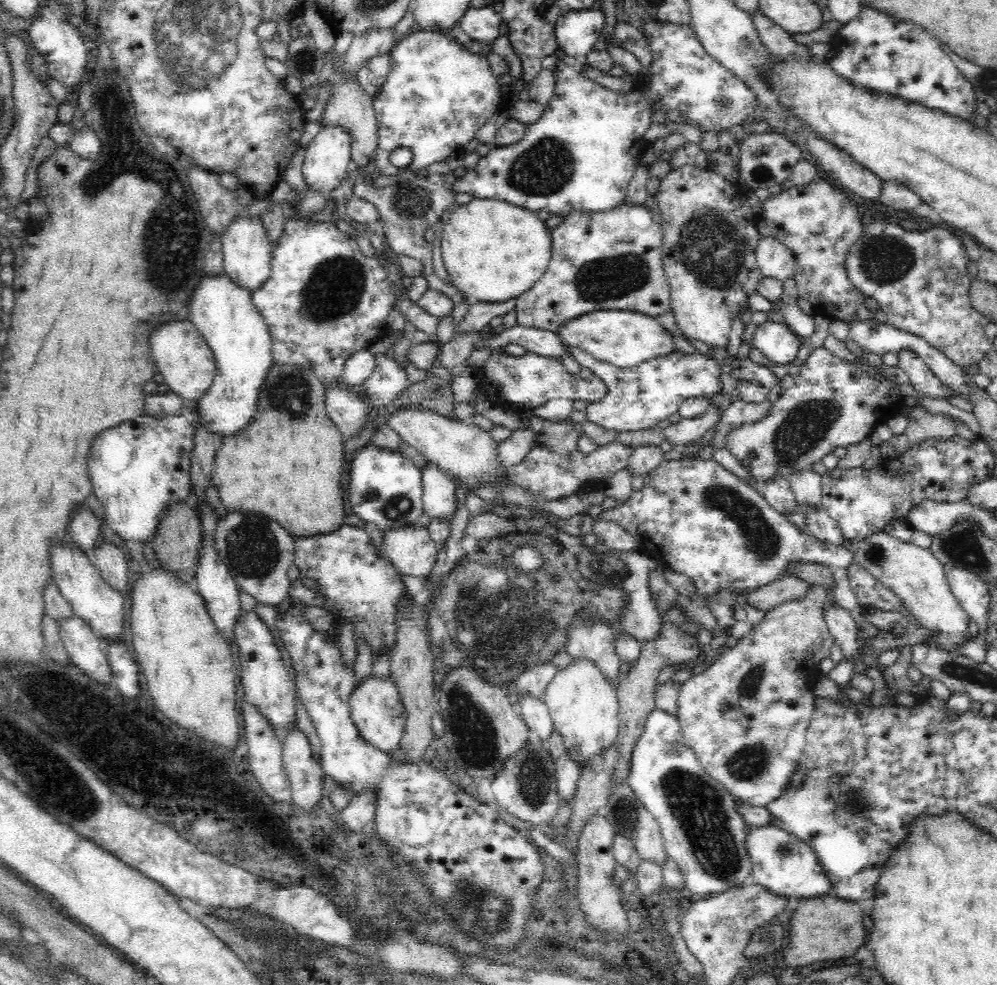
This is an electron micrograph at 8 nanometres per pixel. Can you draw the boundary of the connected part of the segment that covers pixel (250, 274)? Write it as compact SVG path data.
M236 218L230 222L228 230L222 234L222 254L224 254L224 274L232 284L246 292L256 292L272 272L272 244L266 236L262 218Z

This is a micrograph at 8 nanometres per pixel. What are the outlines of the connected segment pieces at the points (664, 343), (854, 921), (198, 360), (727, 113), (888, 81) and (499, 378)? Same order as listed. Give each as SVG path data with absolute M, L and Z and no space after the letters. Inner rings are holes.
M598 310L590 312L586 316L580 316L578 320L570 320L564 328L558 330L558 336L562 342L570 348L580 348L588 354L592 354L596 360L616 366L616 368L638 368L638 364L654 360L658 356L666 356L674 352L672 346L672 334L666 332L654 318L632 312L632 310Z
M832 894L814 900L802 900L790 918L788 946L784 948L786 966L812 966L816 962L842 960L852 956L858 946L866 944L868 932L864 922L864 910L858 904L834 898Z
M178 320L158 326L150 334L152 360L156 362L160 374L164 376L164 384L170 386L170 392L176 392L186 404L198 402L212 386L216 376L216 360L214 352L206 344L206 338L196 330L190 320Z
M600 8L588 10L588 12L570 12L570 14L562 16L562 18L556 22L556 28L554 28L556 42L558 42L558 48L564 50L566 56L564 56L564 60L558 60L558 64L556 64L556 66L558 66L558 68L554 70L556 88L554 88L554 96L552 96L550 104L546 106L546 110L544 110L544 114L540 116L540 120L538 120L536 124L530 124L530 126L528 126L526 136L524 136L520 142L516 142L514 146L502 146L502 148L492 146L492 150L488 152L488 156L480 158L480 162L478 162L472 170L466 170L466 174L454 182L454 190L456 190L458 194L466 192L466 194L472 194L472 196L476 196L476 198L480 198L480 200L506 200L508 204L526 208L526 210L530 210L530 212L534 212L534 214L538 214L540 210L548 210L550 216L556 214L556 216L560 216L560 218L566 218L570 212L576 212L576 210L608 212L608 210L612 210L612 208L618 208L618 206L624 206L624 204L626 204L628 186L630 186L630 180L632 180L632 176L634 176L634 172L636 172L636 170L632 170L632 168L638 168L638 166L642 164L642 162L640 162L642 154L652 146L652 144L648 144L648 142L644 140L644 132L648 132L648 126L650 126L650 122L652 122L652 118L650 118L650 116L652 116L652 110L650 110L650 106L648 106L648 100L650 100L650 102L654 100L654 108L656 108L656 110L668 110L668 108L670 108L670 110L678 110L678 112L682 114L680 118L682 118L684 124L692 124L694 128L700 128L700 132L714 132L716 136L718 136L718 130L724 130L724 128L728 130L730 126L742 124L742 122L754 112L754 106L760 106L760 102L752 96L752 92L748 90L748 86L744 86L742 80L738 80L734 74L730 74L730 72L724 68L724 64L720 64L718 60L714 60L714 56L710 56L710 52L704 50L702 42L698 40L696 32L694 32L690 26L678 26L678 24L670 24L670 22L664 22L664 24L652 24L652 22L648 22L648 24L644 26L644 34L648 36L648 46L650 46L650 50L652 50L652 54L654 54L654 62L652 62L650 70L644 72L646 76L652 78L652 80L650 80L652 86L648 86L648 92L646 92L646 94L640 94L638 90L614 92L614 90L606 90L606 86L598 86L598 82L588 80L586 74L582 74L582 70L588 66L588 52L594 50L594 44L596 44L598 38L602 36L600 32L602 32L604 24L606 24L606 14L604 14ZM564 30L578 30L578 32L576 32L572 38L564 38Z
M862 8L858 18L844 24L838 34L844 42L840 42L840 48L828 58L828 64L832 72L848 84L876 96L888 94L908 104L922 104L946 116L972 122L978 100L974 86L944 52L944 42L924 28L908 20L896 20L874 8Z
M506 346L492 348L492 350L494 352L490 352L490 356L486 356L486 364L482 368L474 370L474 384L476 384L478 392L474 388L474 400L470 400L470 402L478 400L478 404L482 404L482 400L486 400L486 404L492 404L494 408L502 408L504 412L512 412L512 414L522 416L522 412L528 412L528 410L534 412L538 406L546 404L548 400L568 398L574 402L576 400L590 400L594 404L608 394L604 380L600 380L598 376L594 376L592 380L586 380L586 376L574 376L574 372L566 372L562 366L562 358L558 360L558 356L538 356L534 352L524 352L522 356L510 356L510 352L506 352Z

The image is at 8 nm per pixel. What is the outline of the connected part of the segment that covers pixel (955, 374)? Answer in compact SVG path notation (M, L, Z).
M870 320L870 322L852 322L850 324L850 336L848 336L848 340L854 340L862 350L870 350L870 352L876 352L876 354L886 354L886 352L894 352L894 354L900 354L902 350L910 350L910 352L916 352L926 364L928 364L928 368L930 368L930 372L934 374L934 376L938 376L938 380L940 382L944 382L946 386L950 386L954 392L958 392L960 394L960 398L970 398L970 384L966 382L966 378L964 378L964 374L962 374L962 366L956 366L954 362L950 362L948 358L946 358L946 354L942 354L938 348L932 348L924 338L920 338L920 336L916 336L916 334L908 334L908 332L902 332L902 330L898 330L898 328L894 328L894 326L890 326L888 322L886 324L880 324L878 320Z

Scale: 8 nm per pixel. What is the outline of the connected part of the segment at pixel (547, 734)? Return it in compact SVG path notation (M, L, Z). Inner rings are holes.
M520 692L518 706L522 708L522 716L526 720L528 730L534 732L542 744L546 744L552 738L552 730L554 730L554 720L552 720L546 704L542 700L534 698L532 694Z

